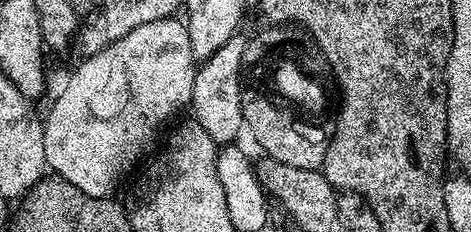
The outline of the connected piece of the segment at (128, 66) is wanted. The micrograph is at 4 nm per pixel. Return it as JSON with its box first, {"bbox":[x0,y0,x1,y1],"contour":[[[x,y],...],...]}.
{"bbox":[43,16,198,197],"contour":[[[179,16],[163,17],[154,23],[142,23],[142,27],[134,27],[134,31],[130,31],[122,39],[118,39],[112,45],[107,45],[102,51],[93,53],[83,58],[84,62],[73,71],[68,77],[68,82],[60,89],[60,94],[56,97],[56,102],[52,105],[48,117],[43,118],[44,123],[44,160],[47,168],[53,174],[62,179],[66,179],[66,183],[74,183],[74,187],[78,187],[78,191],[86,191],[86,195],[94,195],[95,197],[112,197],[115,194],[116,184],[131,171],[136,165],[136,160],[144,153],[144,148],[152,141],[152,136],[156,133],[156,128],[163,123],[167,117],[172,117],[180,108],[187,106],[192,99],[192,88],[194,87],[194,79],[198,68],[198,61],[192,55],[190,45],[190,35],[188,34],[187,24],[183,20],[179,21]]]}

